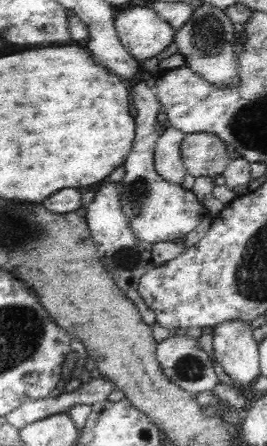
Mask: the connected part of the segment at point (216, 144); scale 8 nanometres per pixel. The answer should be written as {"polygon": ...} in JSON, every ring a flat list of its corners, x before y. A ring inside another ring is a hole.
{"polygon":[[188,133,181,143,185,170,192,176,215,178,229,165,226,143,217,134]]}

